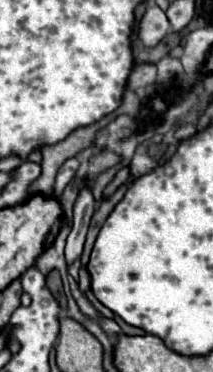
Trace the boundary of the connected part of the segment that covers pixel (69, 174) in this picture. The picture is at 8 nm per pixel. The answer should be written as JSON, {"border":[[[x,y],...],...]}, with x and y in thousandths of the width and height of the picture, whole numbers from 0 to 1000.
{"border":[[[324,425],[324,430],[305,430],[305,435],[296,435],[296,446],[286,446],[277,468],[268,468],[268,489],[258,489],[258,516],[249,516],[249,522],[258,522],[258,532],[296,516],[296,505],[324,495],[324,484],[352,473],[362,452],[371,452],[362,425]]]}

